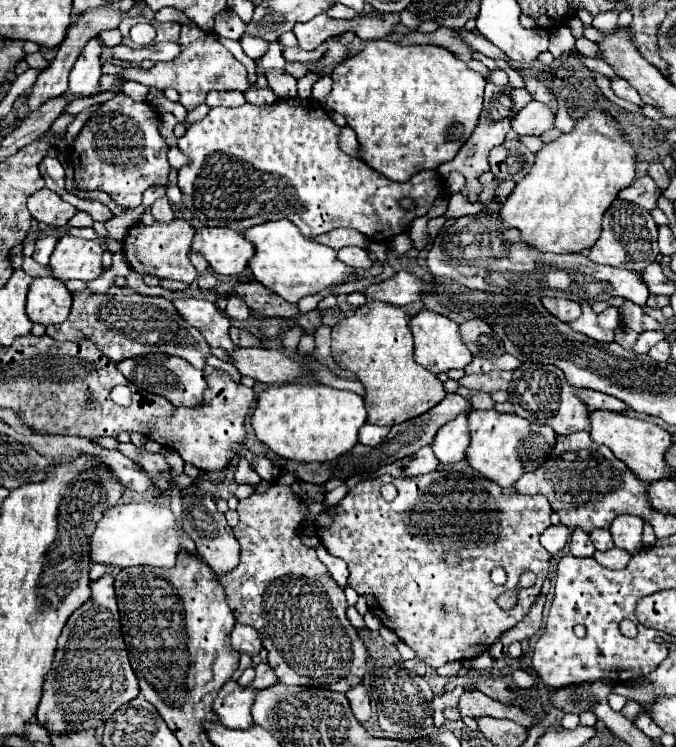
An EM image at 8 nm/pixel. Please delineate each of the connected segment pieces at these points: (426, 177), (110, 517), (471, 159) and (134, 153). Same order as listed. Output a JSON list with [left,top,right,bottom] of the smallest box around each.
[[178,99,446,243],[90,499,184,569],[438,83,532,201],[72,95,168,209]]

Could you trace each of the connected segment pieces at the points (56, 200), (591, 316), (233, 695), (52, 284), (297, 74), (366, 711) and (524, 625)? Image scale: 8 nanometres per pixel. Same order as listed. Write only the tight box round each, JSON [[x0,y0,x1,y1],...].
[[28,189,76,225],[568,305,616,343],[214,679,258,729],[26,275,72,325],[284,63,310,79],[346,683,370,723],[500,595,544,647]]

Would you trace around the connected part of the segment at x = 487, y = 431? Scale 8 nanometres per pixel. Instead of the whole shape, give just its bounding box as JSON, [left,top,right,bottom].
[466,409,556,487]

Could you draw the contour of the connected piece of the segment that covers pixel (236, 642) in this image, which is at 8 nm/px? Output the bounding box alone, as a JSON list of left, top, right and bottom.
[230,623,262,657]

